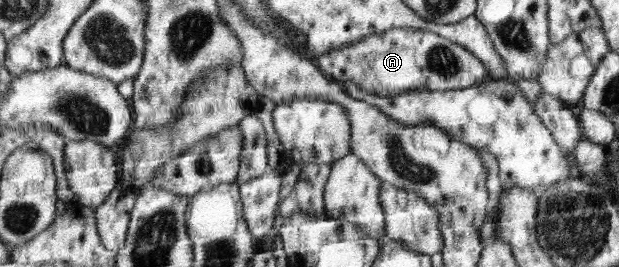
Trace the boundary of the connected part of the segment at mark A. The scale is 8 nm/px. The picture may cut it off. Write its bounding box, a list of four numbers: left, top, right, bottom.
[317,28,488,97]

